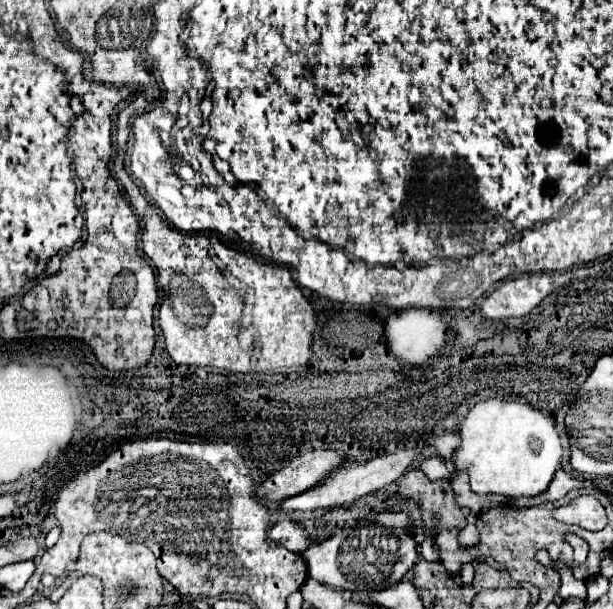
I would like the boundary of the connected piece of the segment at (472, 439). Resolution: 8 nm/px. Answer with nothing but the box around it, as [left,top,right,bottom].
[453,399,563,497]

